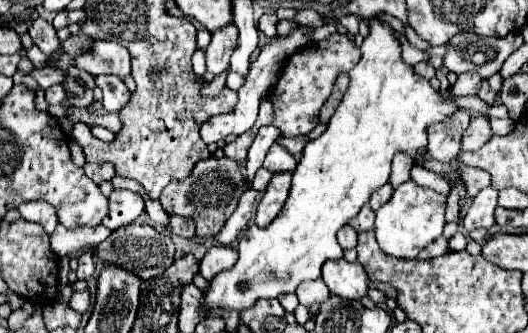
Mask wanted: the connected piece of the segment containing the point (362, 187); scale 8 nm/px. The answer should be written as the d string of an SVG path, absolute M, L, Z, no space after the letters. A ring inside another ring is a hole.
M373 18L369 22L369 34L361 44L361 60L349 72L349 88L345 90L335 114L331 116L327 130L317 138L305 144L303 156L293 172L293 184L289 198L277 218L265 226L249 226L239 242L239 260L233 268L223 270L219 278L213 278L211 288L205 292L203 304L209 310L217 308L235 308L239 312L251 308L261 298L277 298L285 292L295 292L299 282L321 278L321 268L327 260L343 258L343 248L339 246L335 234L349 218L357 216L361 206L369 196L389 182L391 160L395 154L405 154L411 160L417 160L427 152L427 128L435 122L443 122L455 112L457 104L447 100L435 90L429 80L421 78L413 66L405 64L401 58L401 42L391 28L391 24Z

